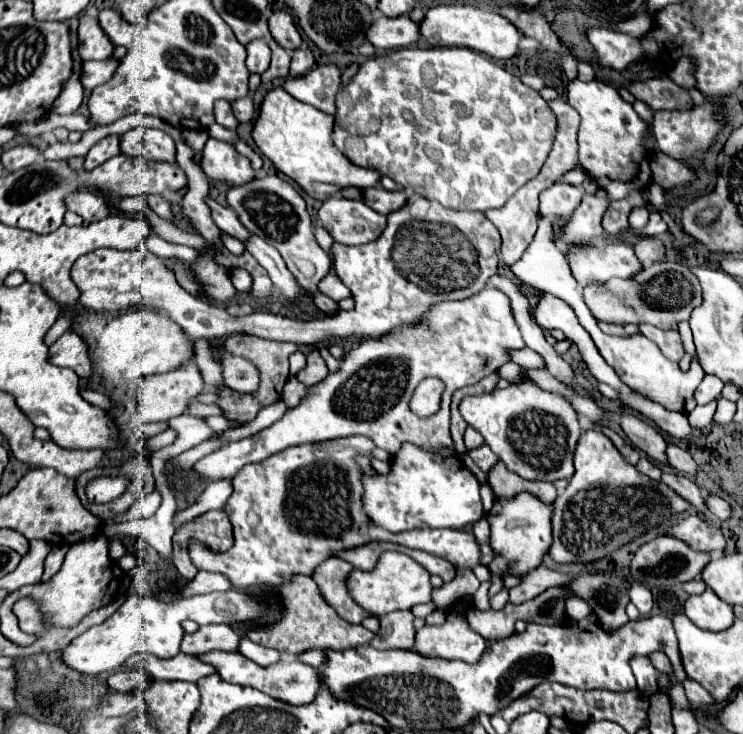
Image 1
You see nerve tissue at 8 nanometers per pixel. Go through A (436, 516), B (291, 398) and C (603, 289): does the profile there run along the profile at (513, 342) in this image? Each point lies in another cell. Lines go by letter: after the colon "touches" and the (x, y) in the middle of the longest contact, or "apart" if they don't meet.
A: touches (422, 448)
B: touches (300, 401)
C: apart

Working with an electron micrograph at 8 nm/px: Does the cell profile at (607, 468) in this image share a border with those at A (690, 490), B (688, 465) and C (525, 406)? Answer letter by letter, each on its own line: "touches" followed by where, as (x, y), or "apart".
A: touches (676, 492)
B: apart
C: touches (573, 454)

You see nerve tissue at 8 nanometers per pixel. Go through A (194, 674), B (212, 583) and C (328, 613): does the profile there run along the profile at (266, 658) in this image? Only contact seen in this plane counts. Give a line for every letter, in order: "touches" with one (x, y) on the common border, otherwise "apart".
A: apart
B: apart
C: touches (264, 646)

